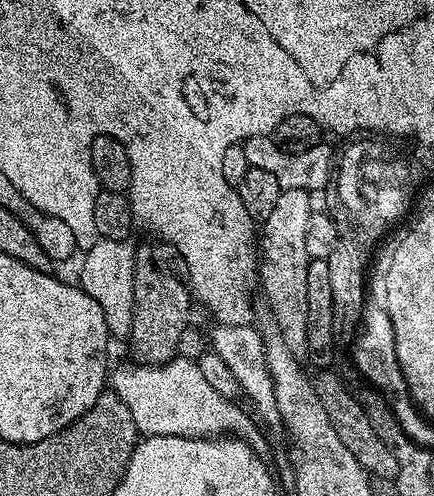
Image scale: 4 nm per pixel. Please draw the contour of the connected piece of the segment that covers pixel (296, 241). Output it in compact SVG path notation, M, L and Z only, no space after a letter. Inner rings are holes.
M287 189L279 194L271 214L260 225L259 280L265 298L277 319L276 331L281 340L298 358L308 353L307 346L307 222L315 211L310 193L301 189Z

